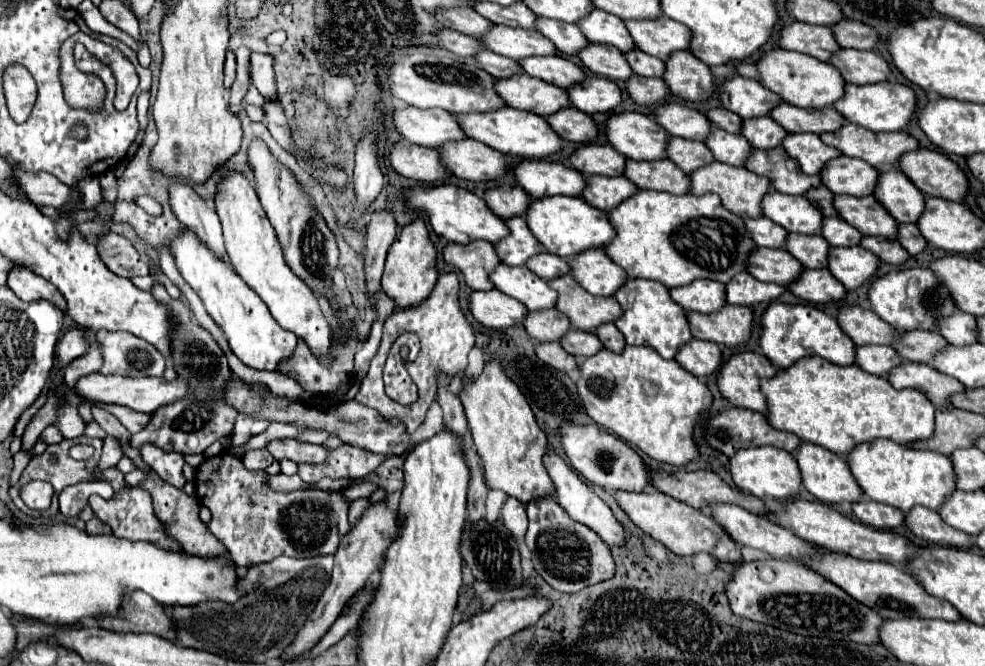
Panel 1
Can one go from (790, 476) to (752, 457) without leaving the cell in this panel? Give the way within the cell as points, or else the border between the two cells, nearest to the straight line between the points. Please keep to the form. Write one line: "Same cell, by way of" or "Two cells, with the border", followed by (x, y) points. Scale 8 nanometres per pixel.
Same cell, by way of (773, 468), (759, 454)

